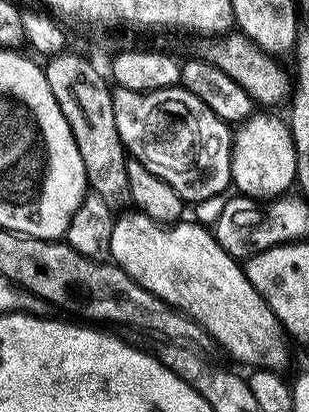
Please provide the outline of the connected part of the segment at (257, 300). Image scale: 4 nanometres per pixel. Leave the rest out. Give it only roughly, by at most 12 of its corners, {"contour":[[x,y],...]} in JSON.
{"contour":[[122,213],[108,257],[235,361],[291,342],[244,265],[193,220]]}

